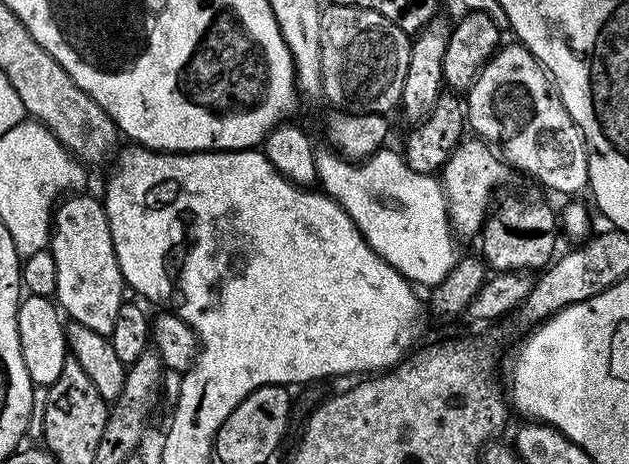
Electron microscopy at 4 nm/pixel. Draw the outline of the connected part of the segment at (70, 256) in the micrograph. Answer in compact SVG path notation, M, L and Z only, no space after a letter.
M69 194L65 198L69 199L54 211L50 232L50 250L57 270L54 299L71 322L86 325L86 329L94 329L94 333L106 337L114 329L118 309L126 301L126 284L114 253L114 237L110 237L106 209L97 196L95 199L88 194Z

